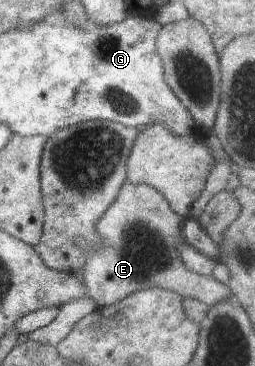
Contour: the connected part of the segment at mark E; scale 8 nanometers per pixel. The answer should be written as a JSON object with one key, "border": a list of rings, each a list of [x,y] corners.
{"border":[[[126,179],[118,192],[115,202],[108,209],[108,213],[104,213],[104,217],[98,218],[95,225],[101,244],[97,250],[90,252],[85,257],[83,265],[83,282],[85,283],[88,297],[92,298],[98,307],[104,307],[122,301],[130,294],[142,290],[162,288],[177,293],[182,299],[195,299],[210,307],[228,296],[233,296],[229,286],[219,283],[213,275],[204,277],[203,275],[195,274],[184,265],[180,257],[181,251],[178,247],[181,239],[184,241],[182,237],[184,221],[177,213],[174,213],[170,204],[154,187],[146,184],[135,184]]]}

